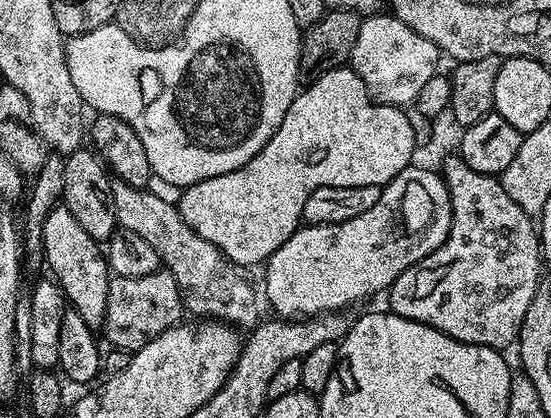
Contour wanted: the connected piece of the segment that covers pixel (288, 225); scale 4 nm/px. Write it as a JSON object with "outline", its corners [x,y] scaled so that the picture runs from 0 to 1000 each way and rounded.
{"outline":[[[604,165],[537,225],[508,304],[456,385],[428,409],[336,445],[328,455],[330,474],[319,481],[323,512],[363,572],[377,572],[377,581],[390,586],[426,636],[474,636],[544,543],[552,486],[559,486],[566,457],[581,447],[702,443],[726,409],[739,404],[751,371],[755,354],[737,261],[681,246],[641,165]]]}

